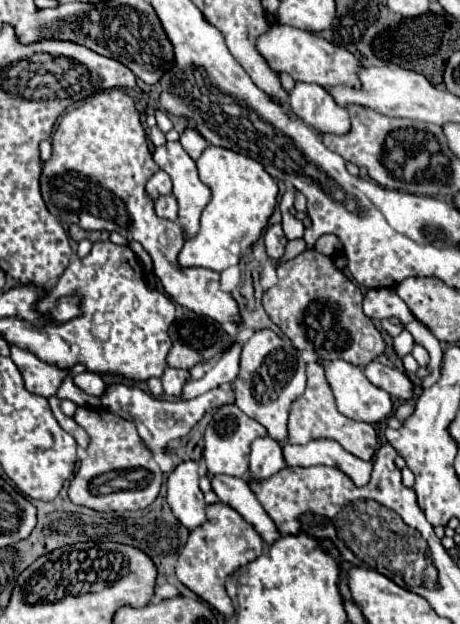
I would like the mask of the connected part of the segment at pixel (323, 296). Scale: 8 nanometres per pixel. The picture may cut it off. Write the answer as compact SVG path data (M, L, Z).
M305 250L293 260L277 266L277 284L271 286L263 296L263 308L269 314L271 322L281 328L285 336L291 338L297 350L313 352L319 360L337 360L343 358L355 366L367 366L379 354L383 354L385 342L373 322L363 314L361 292L355 282L351 282L343 272L333 266L331 256L325 256L317 250Z

